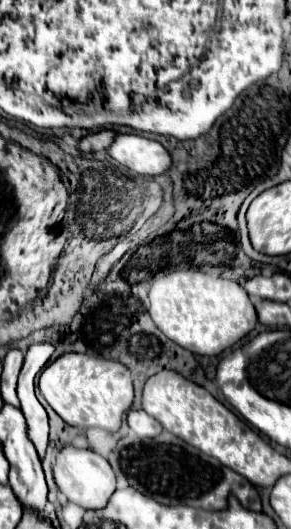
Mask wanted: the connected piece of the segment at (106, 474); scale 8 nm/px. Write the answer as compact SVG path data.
M66 446L66 448L62 448L58 452L56 462L54 462L54 480L56 480L58 488L60 488L60 492L70 502L80 504L86 510L104 508L110 494L116 488L116 478L114 478L114 472L112 472L106 458L98 456L92 450L78 450L78 448L72 448L72 446Z

